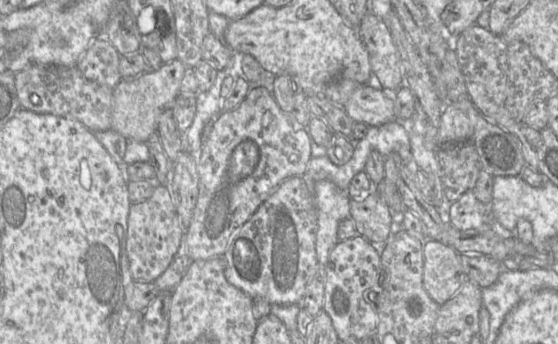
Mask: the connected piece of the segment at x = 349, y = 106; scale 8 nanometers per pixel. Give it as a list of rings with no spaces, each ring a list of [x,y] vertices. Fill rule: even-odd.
[[[373,73],[367,84],[360,85],[345,102],[343,108],[355,122],[363,122],[370,126],[380,126],[394,120],[394,100],[392,97],[395,91],[383,91],[379,87],[377,79],[373,79]]]

